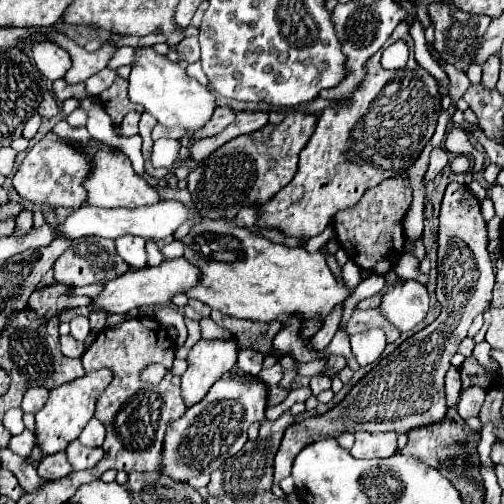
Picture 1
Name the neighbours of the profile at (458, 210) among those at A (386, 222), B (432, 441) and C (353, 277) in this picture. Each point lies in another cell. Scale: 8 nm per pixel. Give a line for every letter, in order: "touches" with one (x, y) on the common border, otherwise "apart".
A: apart
B: touches (430, 423)
C: apart

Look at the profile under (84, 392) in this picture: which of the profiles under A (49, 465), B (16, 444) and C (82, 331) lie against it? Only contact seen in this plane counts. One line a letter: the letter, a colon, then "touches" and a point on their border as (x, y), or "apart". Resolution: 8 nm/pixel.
A: touches (54, 454)
B: touches (35, 438)
C: apart

